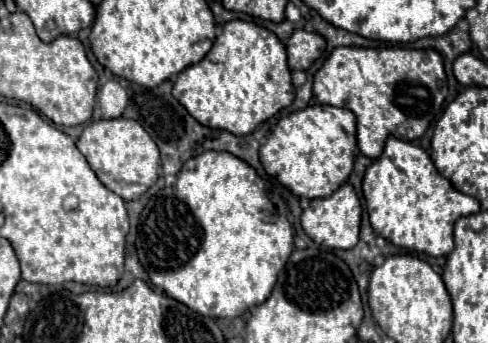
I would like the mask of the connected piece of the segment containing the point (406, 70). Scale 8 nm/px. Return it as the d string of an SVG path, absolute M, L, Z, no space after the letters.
M336 47L324 65L314 75L314 97L320 103L346 107L356 115L356 142L360 151L376 159L382 155L382 147L388 135L404 141L420 139L428 125L440 117L444 99L448 95L444 59L434 49L410 49L410 47Z

